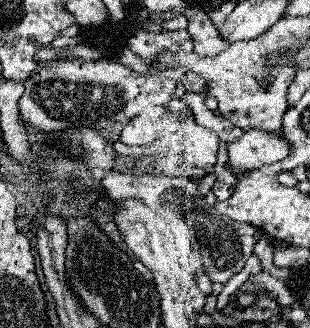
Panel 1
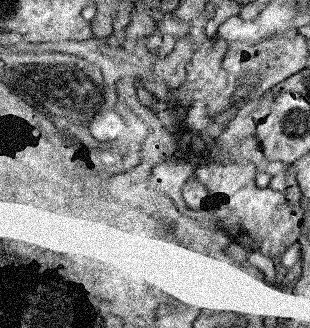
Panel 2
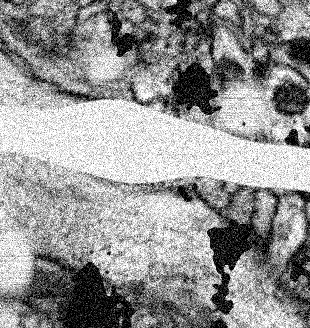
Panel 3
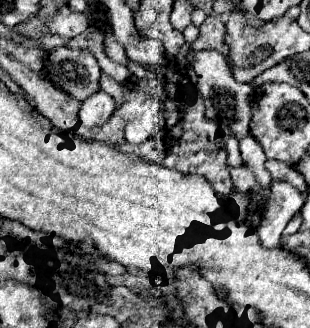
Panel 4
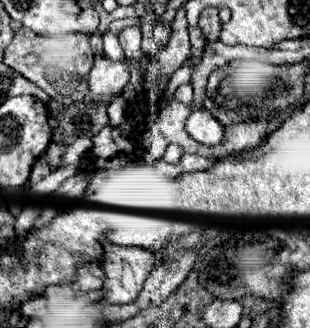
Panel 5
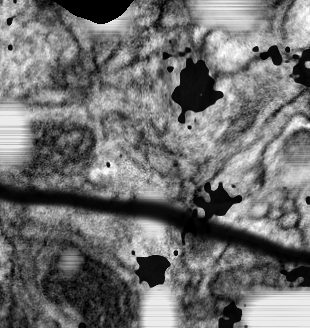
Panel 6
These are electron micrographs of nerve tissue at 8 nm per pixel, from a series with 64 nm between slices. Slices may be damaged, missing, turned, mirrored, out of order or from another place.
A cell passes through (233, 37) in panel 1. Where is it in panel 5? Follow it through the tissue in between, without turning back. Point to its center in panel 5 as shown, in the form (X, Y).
(27, 0)

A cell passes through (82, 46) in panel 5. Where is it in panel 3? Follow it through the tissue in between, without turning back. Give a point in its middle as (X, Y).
(293, 24)

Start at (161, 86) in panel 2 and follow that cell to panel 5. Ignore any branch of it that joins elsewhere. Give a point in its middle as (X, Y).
(177, 50)

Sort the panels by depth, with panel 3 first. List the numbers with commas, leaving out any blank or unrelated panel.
3, 4, 5, 2, 6, 1

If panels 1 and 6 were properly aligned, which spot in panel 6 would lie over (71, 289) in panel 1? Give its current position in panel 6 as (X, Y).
(49, 295)

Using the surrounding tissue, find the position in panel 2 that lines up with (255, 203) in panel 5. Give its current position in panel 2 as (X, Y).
(48, 175)

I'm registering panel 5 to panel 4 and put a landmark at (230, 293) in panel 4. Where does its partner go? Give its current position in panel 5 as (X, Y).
(82, 276)

